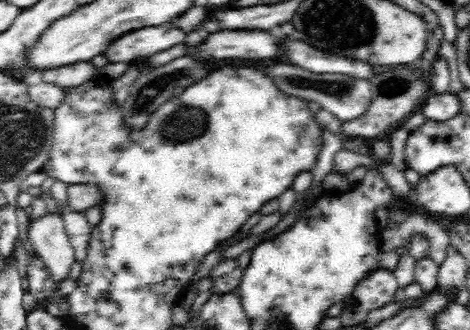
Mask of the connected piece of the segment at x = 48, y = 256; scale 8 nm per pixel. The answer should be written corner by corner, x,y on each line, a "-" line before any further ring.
43,213
43,216
29,218
27,236
34,252
47,265
48,273
53,282
69,277
69,266
73,263
74,252
70,247
64,222
61,215

